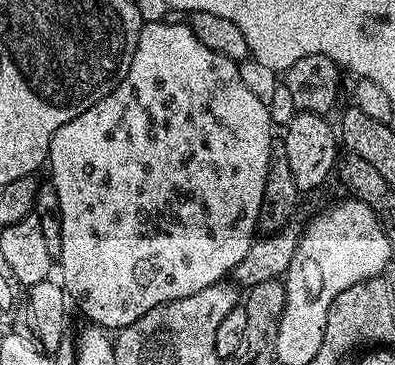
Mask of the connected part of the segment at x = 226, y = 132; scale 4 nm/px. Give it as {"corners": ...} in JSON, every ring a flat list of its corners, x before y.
{"corners":[[164,19,143,24,137,39,137,47,133,51,133,63,129,63,129,71,125,75,125,79,121,79,119,86,112,93,105,94,93,107,89,107,89,111,81,111,81,115,77,115,77,119,69,119,69,123,65,123,65,127,57,127,57,135,53,135,51,146,47,152,49,169,51,165,49,184,57,191,57,203,61,203,61,255,57,259,57,269,58,272,59,269,63,272,61,284,66,290,66,296,72,302,75,300,79,304,80,311,87,316,86,320,90,324,98,325,100,329,108,331,118,331,129,327,133,323,137,323,137,319,141,319,141,315,145,315,153,307,157,307,161,303,185,299,189,295,197,295,197,291,205,291,205,287,216,285,237,267,237,263,241,263,241,259,245,259,245,255,250,251,252,243,255,242,257,230,259,229,261,199,265,195,265,179,267,178,269,159,271,158,273,134,271,134,271,113,267,109,270,109,268,102,257,99,257,95,253,95,253,91,249,91,249,87,245,87,236,62,225,59,225,55,217,55,217,51,209,51,209,47,205,47,205,43,201,43,201,39,197,39,197,35,191,29,190,24,174,25,171,19]]}

